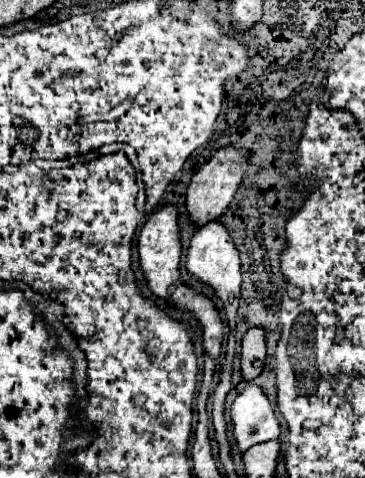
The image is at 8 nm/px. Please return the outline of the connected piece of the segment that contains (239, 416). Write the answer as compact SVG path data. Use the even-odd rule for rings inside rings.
M248 384L232 402L230 420L236 450L240 454L254 444L276 440L280 436L280 424L274 416L272 404L264 396L262 388L254 384Z

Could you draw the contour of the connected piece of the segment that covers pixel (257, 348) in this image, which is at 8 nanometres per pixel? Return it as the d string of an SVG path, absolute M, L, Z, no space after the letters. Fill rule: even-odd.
M250 328L242 336L242 352L240 352L240 372L246 382L254 380L262 368L266 358L266 342L262 328Z

